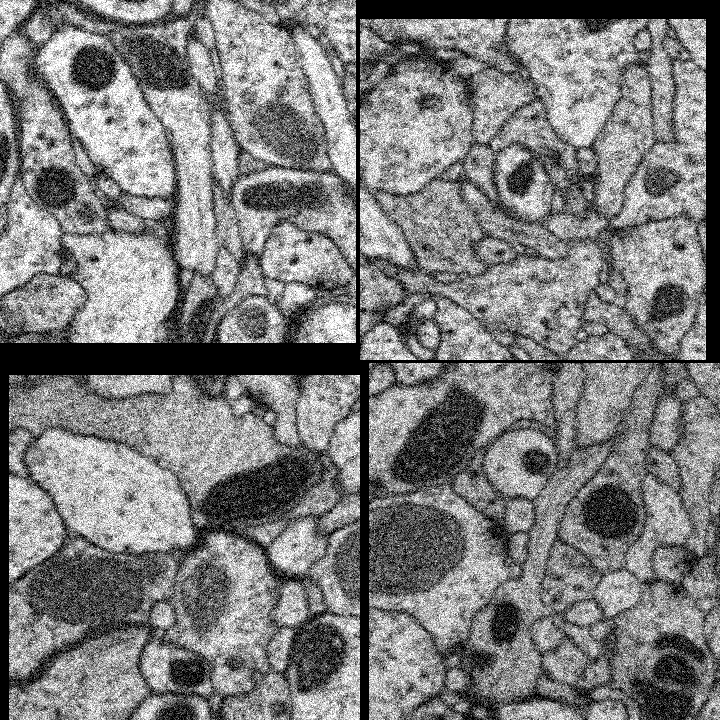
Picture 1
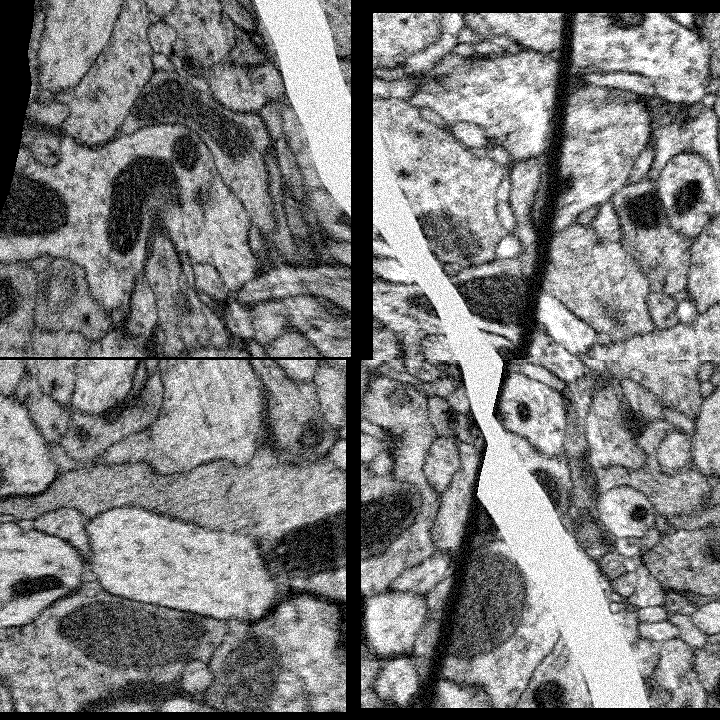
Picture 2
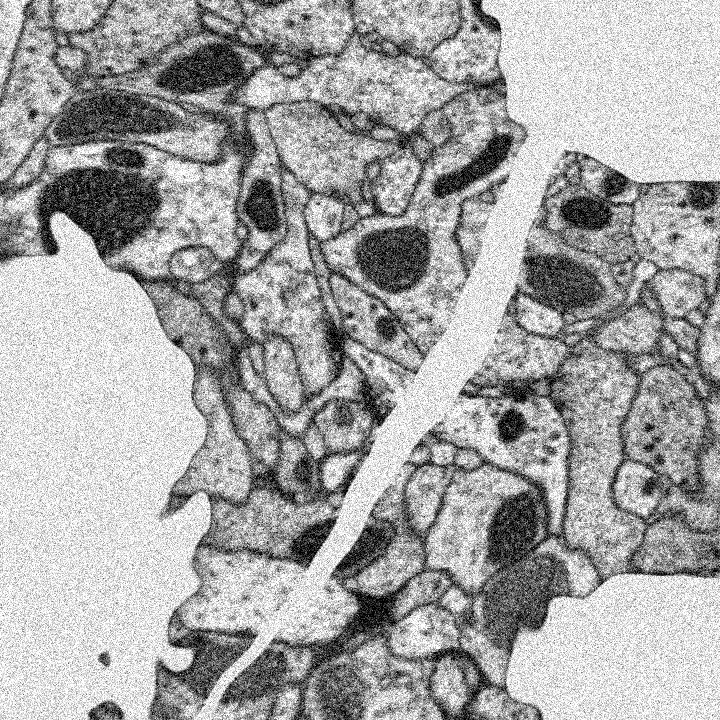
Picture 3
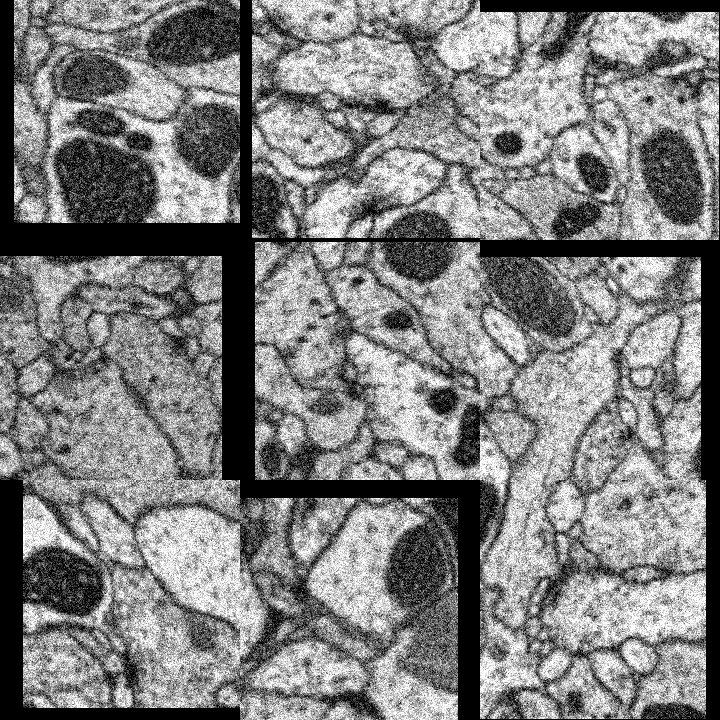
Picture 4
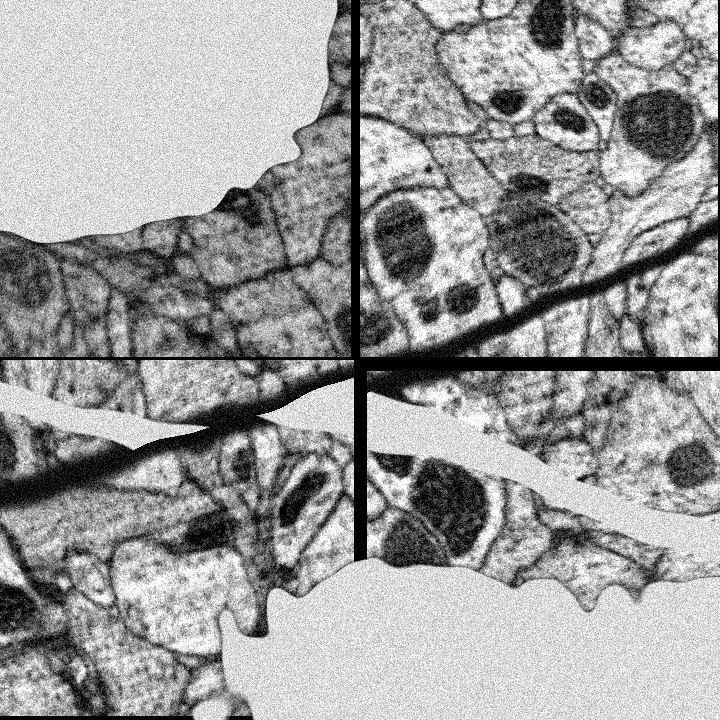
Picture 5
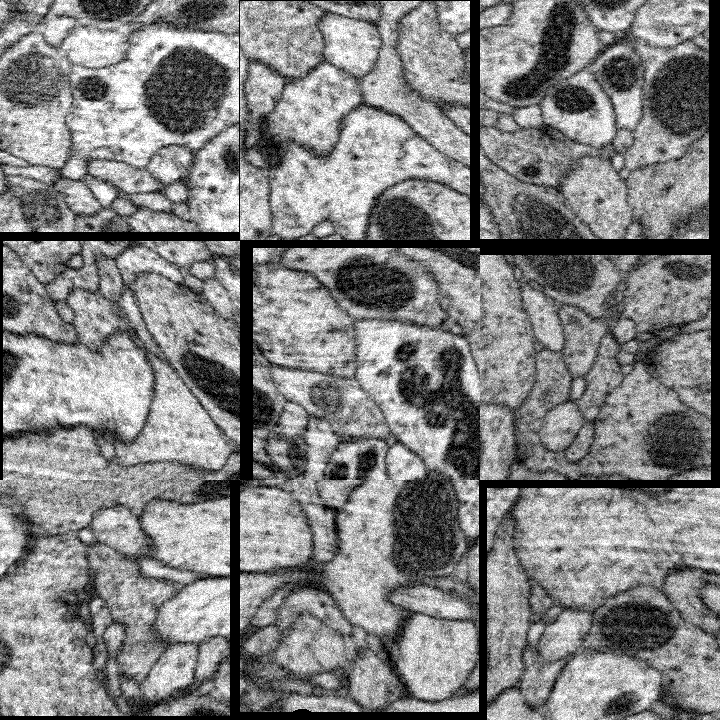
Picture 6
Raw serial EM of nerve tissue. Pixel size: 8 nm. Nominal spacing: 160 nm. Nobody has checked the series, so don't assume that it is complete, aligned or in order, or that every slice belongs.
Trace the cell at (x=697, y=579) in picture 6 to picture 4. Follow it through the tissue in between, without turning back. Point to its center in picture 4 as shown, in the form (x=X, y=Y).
(x=610, y=668)

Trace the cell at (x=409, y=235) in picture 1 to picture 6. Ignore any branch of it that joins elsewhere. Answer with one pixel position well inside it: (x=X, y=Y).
(x=546, y=234)

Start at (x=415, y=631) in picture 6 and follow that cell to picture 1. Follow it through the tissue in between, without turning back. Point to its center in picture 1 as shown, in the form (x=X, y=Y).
(x=430, y=555)

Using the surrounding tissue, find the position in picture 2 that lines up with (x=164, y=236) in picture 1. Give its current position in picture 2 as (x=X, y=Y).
(x=254, y=326)

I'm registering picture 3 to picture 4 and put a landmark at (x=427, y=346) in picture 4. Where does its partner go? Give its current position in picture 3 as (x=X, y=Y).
(x=413, y=355)

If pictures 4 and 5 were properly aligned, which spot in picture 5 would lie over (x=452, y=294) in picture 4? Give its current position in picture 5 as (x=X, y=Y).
(x=427, y=286)

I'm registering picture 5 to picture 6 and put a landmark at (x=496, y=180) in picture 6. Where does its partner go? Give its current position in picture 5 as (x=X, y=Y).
(x=491, y=196)

